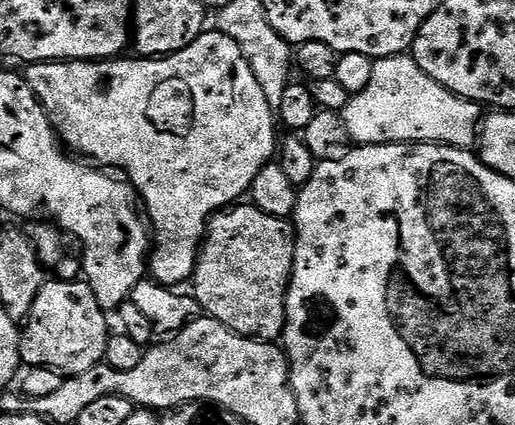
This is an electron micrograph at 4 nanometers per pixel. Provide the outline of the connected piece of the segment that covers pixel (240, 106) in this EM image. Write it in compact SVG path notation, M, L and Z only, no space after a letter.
M205 32L194 44L167 58L128 57L91 62L34 62L23 75L69 151L101 167L117 166L128 173L127 181L142 203L154 239L150 250L151 277L161 286L176 288L179 282L187 283L196 273L196 258L208 219L239 203L243 199L240 197L251 191L254 176L273 161L278 150L278 122L242 48L230 36Z

